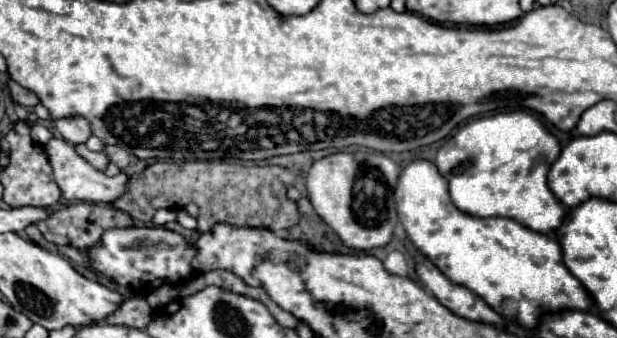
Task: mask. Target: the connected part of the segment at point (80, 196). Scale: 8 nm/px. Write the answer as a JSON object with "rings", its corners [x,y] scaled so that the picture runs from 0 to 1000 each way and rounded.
{"rings":[[[84,408],[78,426],[71,426],[71,444],[81,467],[81,485],[84,485],[84,503],[88,503],[88,527],[91,527],[91,544],[97,550],[100,562],[100,580],[113,598],[152,598],[152,604],[178,604],[178,598],[188,598],[204,562],[207,562],[207,533],[211,521],[194,509],[191,521],[178,527],[172,521],[169,509],[149,497],[143,485],[143,473],[136,473],[123,444],[120,444],[120,426],[100,414],[100,408]]]}

